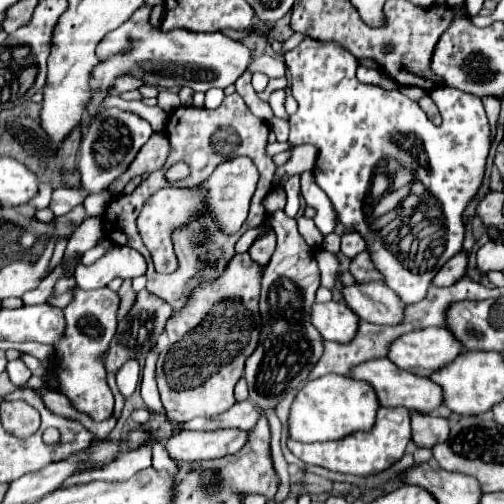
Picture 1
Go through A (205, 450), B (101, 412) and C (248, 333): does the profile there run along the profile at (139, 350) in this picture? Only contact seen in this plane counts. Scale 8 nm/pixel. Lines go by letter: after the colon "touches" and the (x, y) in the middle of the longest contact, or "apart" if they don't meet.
A: apart
B: touches (108, 345)
C: touches (169, 320)

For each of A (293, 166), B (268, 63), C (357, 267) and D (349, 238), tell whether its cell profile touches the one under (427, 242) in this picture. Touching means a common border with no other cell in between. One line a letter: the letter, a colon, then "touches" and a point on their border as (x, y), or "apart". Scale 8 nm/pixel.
A: touches (313, 145)
B: touches (284, 63)
C: touches (373, 265)
D: touches (361, 237)

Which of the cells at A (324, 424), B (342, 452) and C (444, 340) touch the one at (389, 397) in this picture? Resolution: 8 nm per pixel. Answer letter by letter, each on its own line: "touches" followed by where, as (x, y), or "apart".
A: touches (370, 388)
B: touches (396, 406)
C: touches (405, 369)

